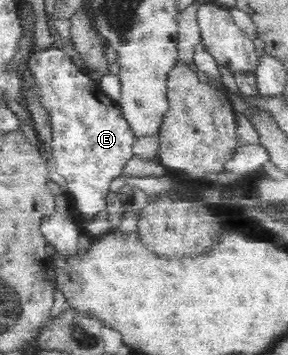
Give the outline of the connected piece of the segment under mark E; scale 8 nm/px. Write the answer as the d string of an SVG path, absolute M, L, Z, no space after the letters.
M52 48L47 51L35 51L31 57L31 72L35 76L35 85L39 88L38 95L43 107L51 116L53 139L51 142L53 170L65 177L67 193L75 201L73 207L88 219L106 209L106 196L110 193L110 184L117 177L124 175L126 163L134 156L132 149L135 134L121 110L120 103L107 97L99 85L90 79L79 67L75 67L69 55Z

